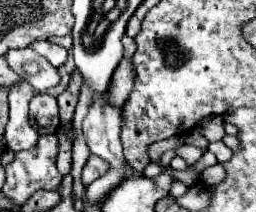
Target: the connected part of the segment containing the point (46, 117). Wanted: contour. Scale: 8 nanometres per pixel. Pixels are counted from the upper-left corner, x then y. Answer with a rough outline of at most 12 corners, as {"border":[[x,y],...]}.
{"border":[[50,94],[29,102],[30,126],[40,134],[60,126],[58,104]]}

